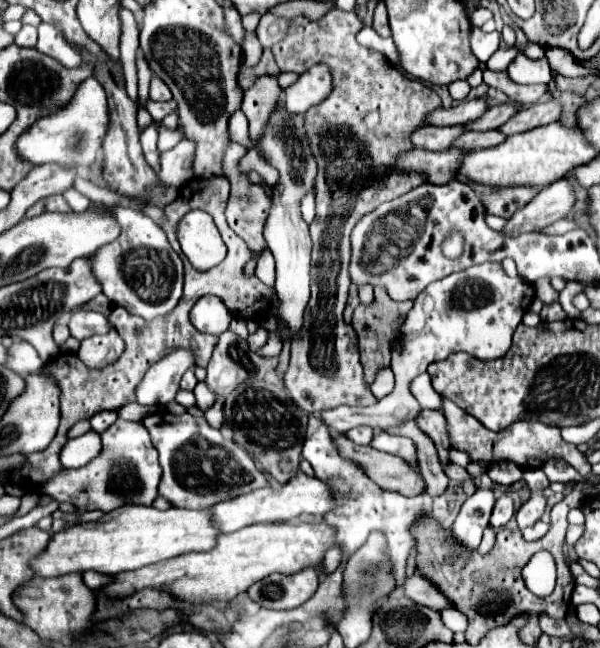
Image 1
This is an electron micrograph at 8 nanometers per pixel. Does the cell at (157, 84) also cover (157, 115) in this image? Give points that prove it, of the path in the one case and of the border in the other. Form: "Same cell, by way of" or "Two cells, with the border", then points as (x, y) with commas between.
Two cells, with the border (150, 100), (157, 102), (168, 102), (170, 99), (173, 98)

